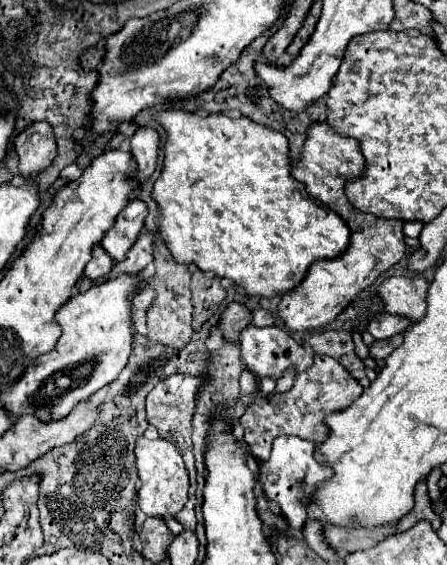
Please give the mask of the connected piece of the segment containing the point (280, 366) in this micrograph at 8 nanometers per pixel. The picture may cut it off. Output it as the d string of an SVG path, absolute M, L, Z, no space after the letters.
M249 324L241 332L239 342L241 342L241 360L243 360L243 366L249 368L259 378L265 378L265 376L279 378L293 364L295 364L297 372L303 372L303 370L307 370L313 364L313 356L301 344L297 344L287 330L281 330L277 326L257 328L257 326Z

